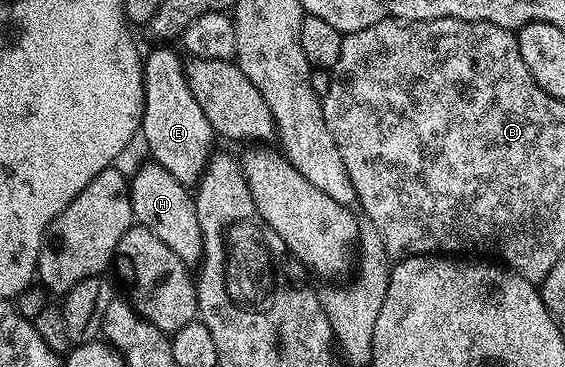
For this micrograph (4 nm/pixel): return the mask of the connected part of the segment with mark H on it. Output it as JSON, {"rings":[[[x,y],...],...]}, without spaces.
{"rings":[[[146,161],[134,175],[129,184],[129,204],[133,210],[134,220],[140,226],[151,229],[175,257],[179,257],[186,265],[200,264],[203,253],[203,233],[199,229],[197,216],[197,200],[163,165]]]}

